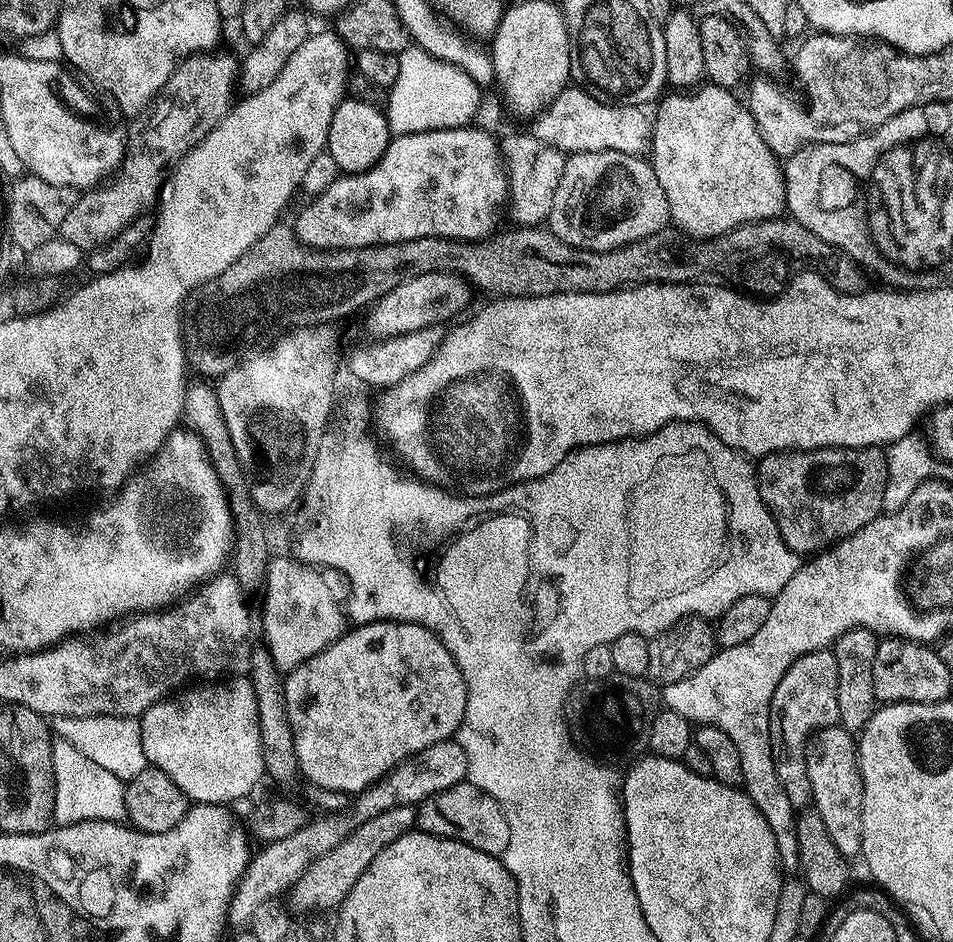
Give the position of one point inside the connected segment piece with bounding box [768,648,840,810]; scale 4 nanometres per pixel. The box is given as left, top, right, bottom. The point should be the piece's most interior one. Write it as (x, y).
(806, 700)

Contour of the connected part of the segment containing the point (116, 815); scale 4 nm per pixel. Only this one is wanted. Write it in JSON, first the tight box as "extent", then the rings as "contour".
{"extent":[52,738,127,825],"contour":[[[59,738],[53,739],[52,769],[56,783],[52,814],[57,825],[81,824],[90,820],[117,823],[127,817],[125,783],[110,770],[99,766],[98,762],[91,761],[86,754],[79,753],[74,746],[70,746],[70,742]]]}

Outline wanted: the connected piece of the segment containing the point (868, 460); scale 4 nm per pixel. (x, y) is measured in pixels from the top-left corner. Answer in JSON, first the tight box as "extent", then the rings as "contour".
{"extent":[755,448,888,554],"contour":[[[810,448],[807,450],[772,452],[768,456],[759,457],[758,463],[755,465],[755,470],[762,502],[772,512],[778,530],[782,534],[782,542],[786,542],[786,546],[792,552],[819,554],[831,548],[838,541],[850,538],[850,534],[862,530],[876,516],[884,512],[884,491],[886,490],[886,478],[888,477],[888,457],[880,448]]]}

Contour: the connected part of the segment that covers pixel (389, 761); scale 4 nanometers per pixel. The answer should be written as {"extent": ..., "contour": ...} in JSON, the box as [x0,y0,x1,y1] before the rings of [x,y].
{"extent":[283,620,468,794],"contour":[[[376,620],[373,624],[349,627],[329,648],[283,677],[301,777],[318,788],[359,794],[412,756],[438,742],[453,739],[466,714],[468,687],[464,678],[459,660],[421,624]]]}

